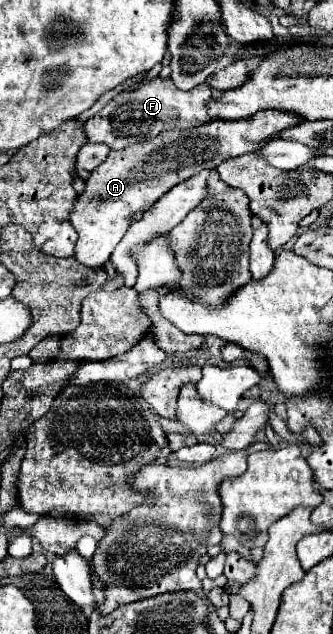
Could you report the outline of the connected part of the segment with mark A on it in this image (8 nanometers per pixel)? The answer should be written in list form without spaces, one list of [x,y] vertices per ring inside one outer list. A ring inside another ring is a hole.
[[[259,110],[255,116],[245,120],[215,120],[191,130],[173,128],[123,150],[111,150],[109,158],[91,172],[83,194],[79,194],[69,214],[69,220],[79,234],[73,258],[87,268],[103,266],[115,246],[123,240],[131,222],[143,216],[151,204],[155,204],[155,200],[175,184],[199,174],[201,170],[215,170],[227,158],[255,152],[263,140],[277,138],[283,128],[295,124],[299,124],[299,120],[289,112]]]

